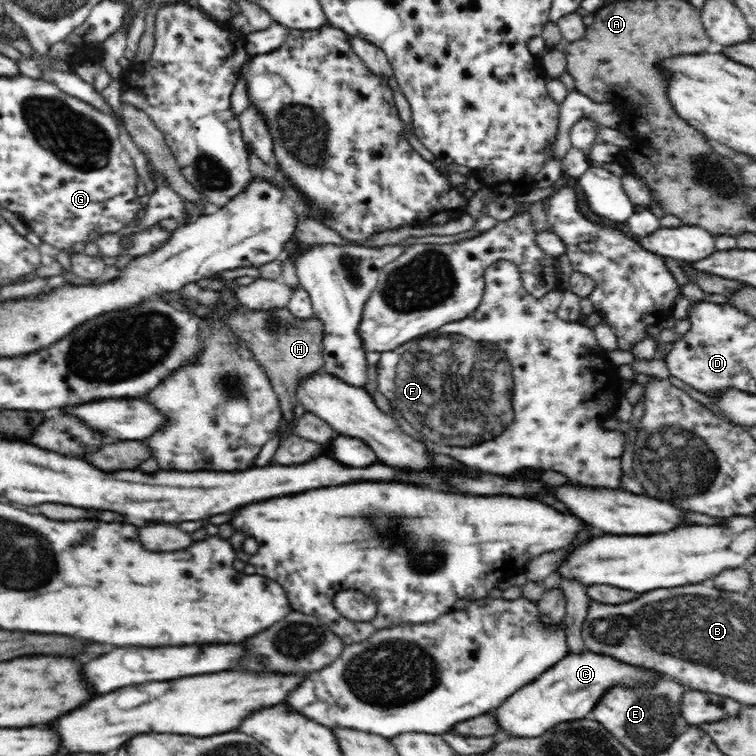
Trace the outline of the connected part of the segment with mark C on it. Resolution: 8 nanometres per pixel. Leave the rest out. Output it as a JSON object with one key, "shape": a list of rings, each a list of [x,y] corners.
{"shape":[[[588,649],[580,654],[569,653],[540,674],[536,680],[516,690],[508,700],[490,713],[493,713],[497,725],[504,734],[536,738],[552,730],[557,724],[590,717],[591,710],[610,686],[614,684],[634,686],[638,682],[652,682],[652,678],[656,676],[654,670],[634,668],[630,664],[611,656],[596,654]]]}

